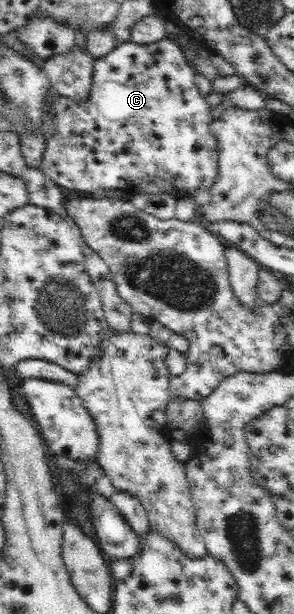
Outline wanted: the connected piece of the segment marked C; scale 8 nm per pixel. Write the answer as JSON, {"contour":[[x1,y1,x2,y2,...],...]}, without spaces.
{"contour":[[168,36,153,43,135,43,135,42,119,42,113,51,107,53,103,57,97,57,94,61,92,89,86,101,73,101,71,98,65,98,57,93,56,97,51,101,51,109,49,116,55,124,55,135,46,138,46,146,44,155,39,167,49,179,53,180,57,185,61,186,65,192,71,195,73,191,101,191,102,189,120,189,129,196,144,193,170,193,175,197,185,197,189,195,193,189,203,189,210,191,217,179,218,153,217,142,210,125,213,123,211,118,211,107,201,96,199,89,194,82,194,74,196,69,190,61,188,52,176,40]]}

